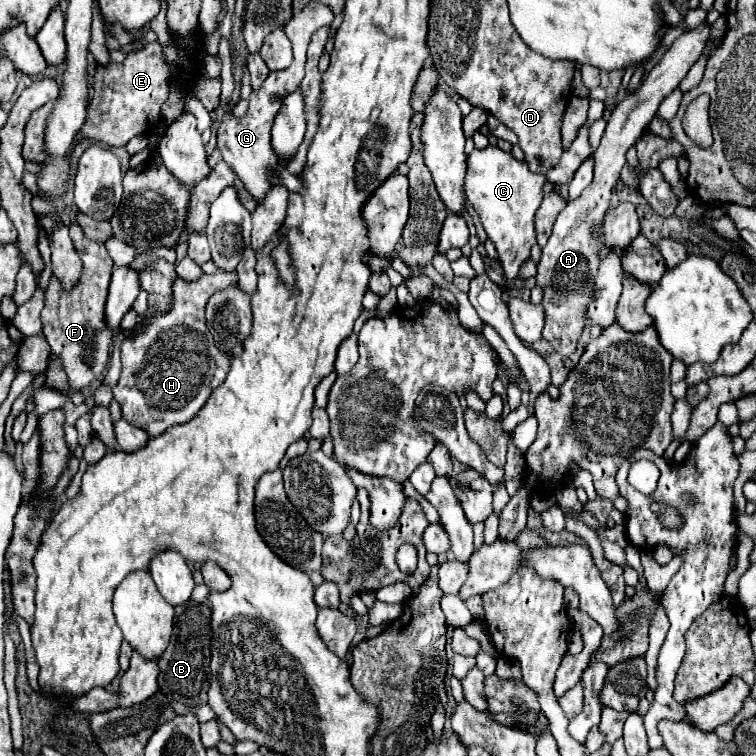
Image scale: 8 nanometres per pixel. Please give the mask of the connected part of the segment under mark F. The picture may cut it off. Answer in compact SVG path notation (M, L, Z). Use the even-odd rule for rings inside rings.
M78 224L70 226L70 238L84 262L84 272L72 292L64 292L60 282L56 278L50 278L46 304L42 310L42 326L44 336L52 348L50 358L60 358L62 368L68 376L68 386L72 390L82 390L84 386L98 380L108 364L108 346L114 332L108 332L108 328L104 328L104 300L108 296L108 280L112 276L114 262L108 256L104 244L88 240Z

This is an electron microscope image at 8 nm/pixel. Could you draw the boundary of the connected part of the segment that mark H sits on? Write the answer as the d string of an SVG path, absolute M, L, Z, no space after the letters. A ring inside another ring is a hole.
M218 270L212 276L204 274L192 282L176 278L172 284L170 310L150 318L144 332L122 342L122 374L112 394L122 408L122 418L146 430L148 438L192 420L210 398L210 392L224 382L232 354L216 348L206 328L204 308L214 292L234 284L236 272L226 270Z

